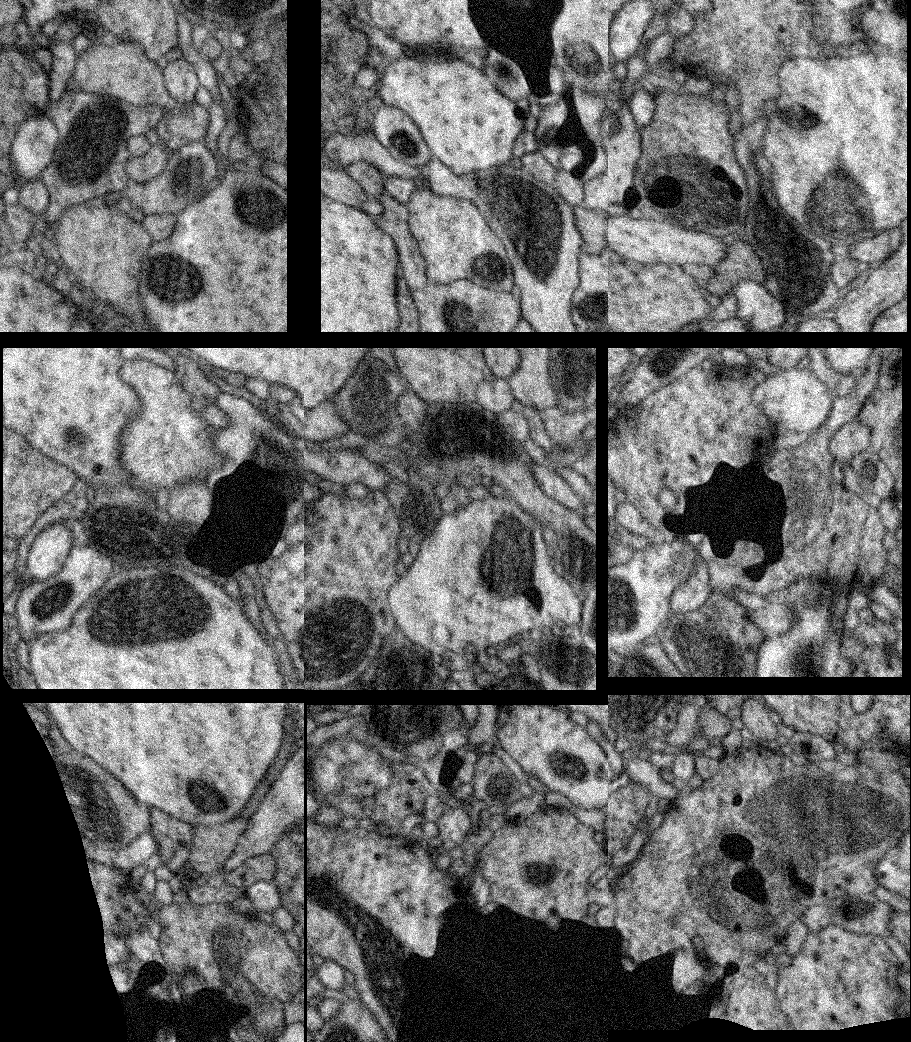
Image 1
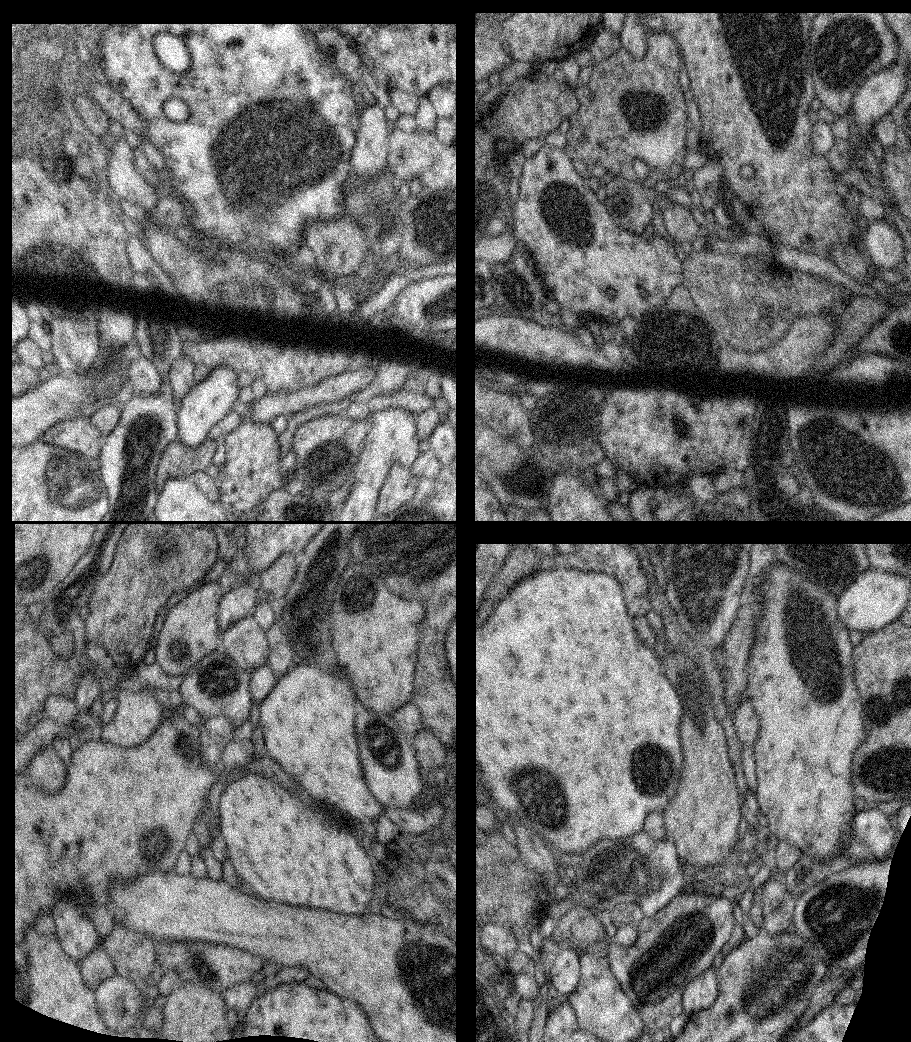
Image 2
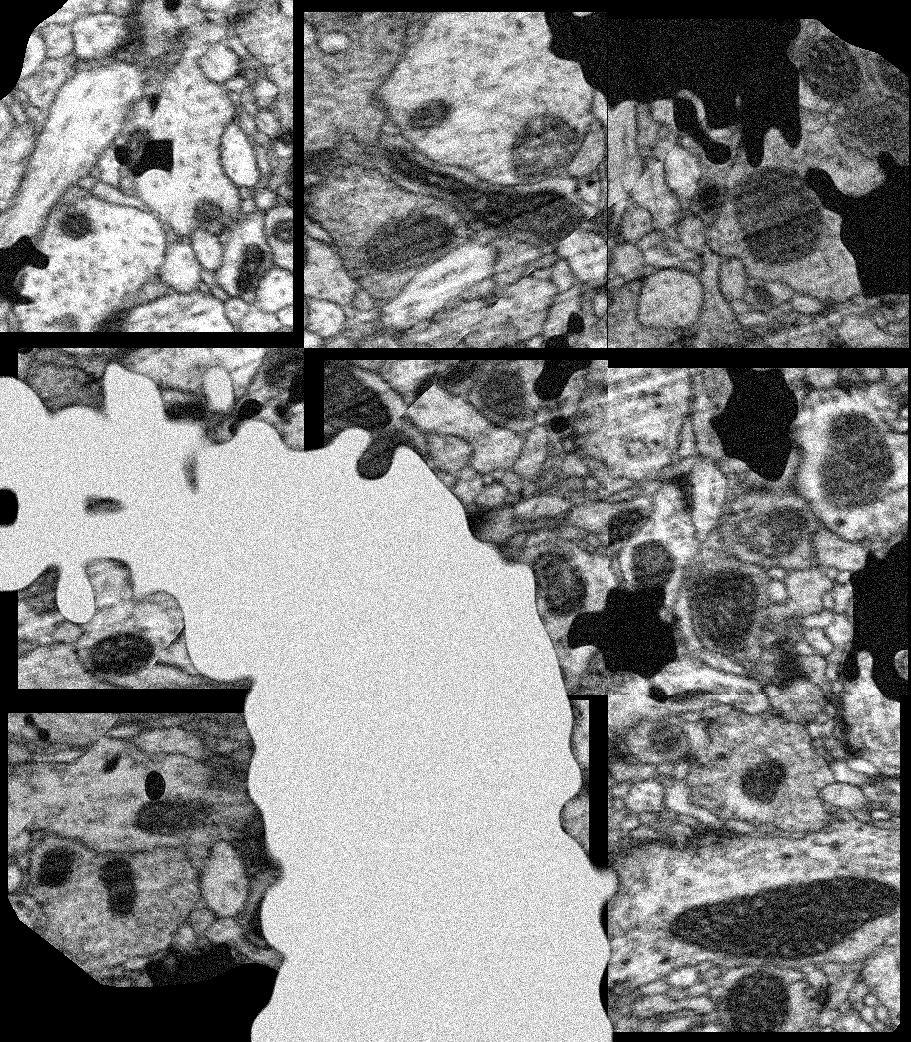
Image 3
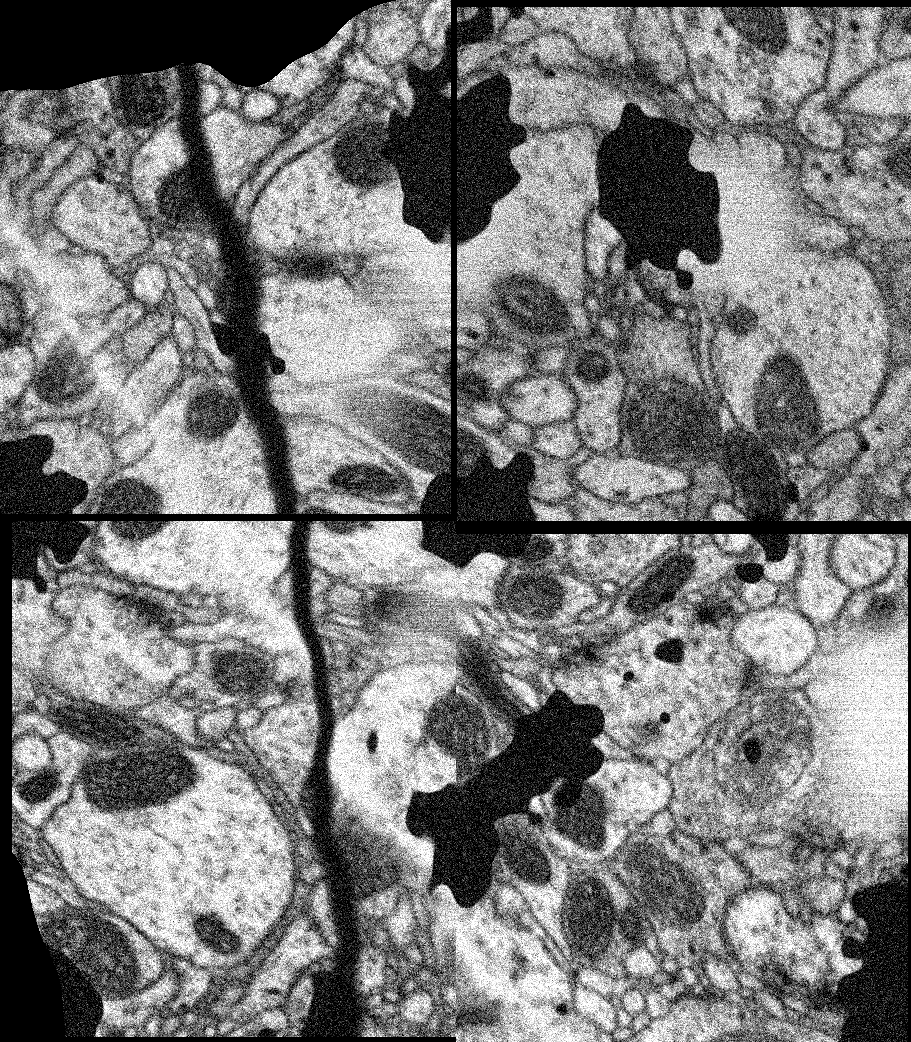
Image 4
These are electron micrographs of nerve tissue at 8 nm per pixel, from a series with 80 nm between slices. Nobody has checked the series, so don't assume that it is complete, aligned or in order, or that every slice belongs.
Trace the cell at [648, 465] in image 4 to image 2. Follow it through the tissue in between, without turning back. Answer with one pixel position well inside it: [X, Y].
[182, 511]

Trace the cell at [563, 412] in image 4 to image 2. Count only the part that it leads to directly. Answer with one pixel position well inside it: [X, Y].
[247, 644]

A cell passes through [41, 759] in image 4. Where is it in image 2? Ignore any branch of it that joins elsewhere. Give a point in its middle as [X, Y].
[874, 599]

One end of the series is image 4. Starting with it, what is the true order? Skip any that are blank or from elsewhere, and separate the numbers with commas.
4, 1, 3, 2

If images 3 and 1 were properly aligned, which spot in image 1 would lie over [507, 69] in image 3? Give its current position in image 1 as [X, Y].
[869, 140]

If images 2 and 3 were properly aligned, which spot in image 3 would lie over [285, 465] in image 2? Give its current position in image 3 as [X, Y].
[495, 343]

